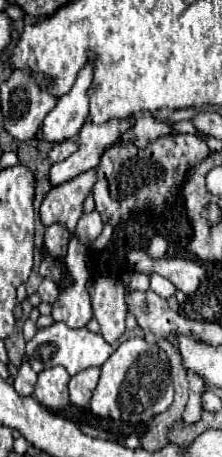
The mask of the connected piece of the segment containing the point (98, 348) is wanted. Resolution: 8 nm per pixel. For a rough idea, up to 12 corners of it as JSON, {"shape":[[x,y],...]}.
{"shape":[[65,323],[27,343],[35,373],[101,367],[113,353],[99,333]]}

